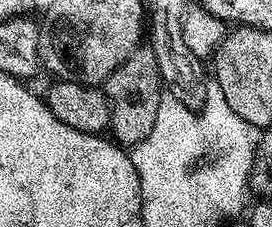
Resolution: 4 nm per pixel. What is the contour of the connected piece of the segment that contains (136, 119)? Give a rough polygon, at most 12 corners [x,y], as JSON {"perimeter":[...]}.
{"perimeter":[[134,49],[105,82],[109,133],[140,145],[157,119],[159,61]]}

